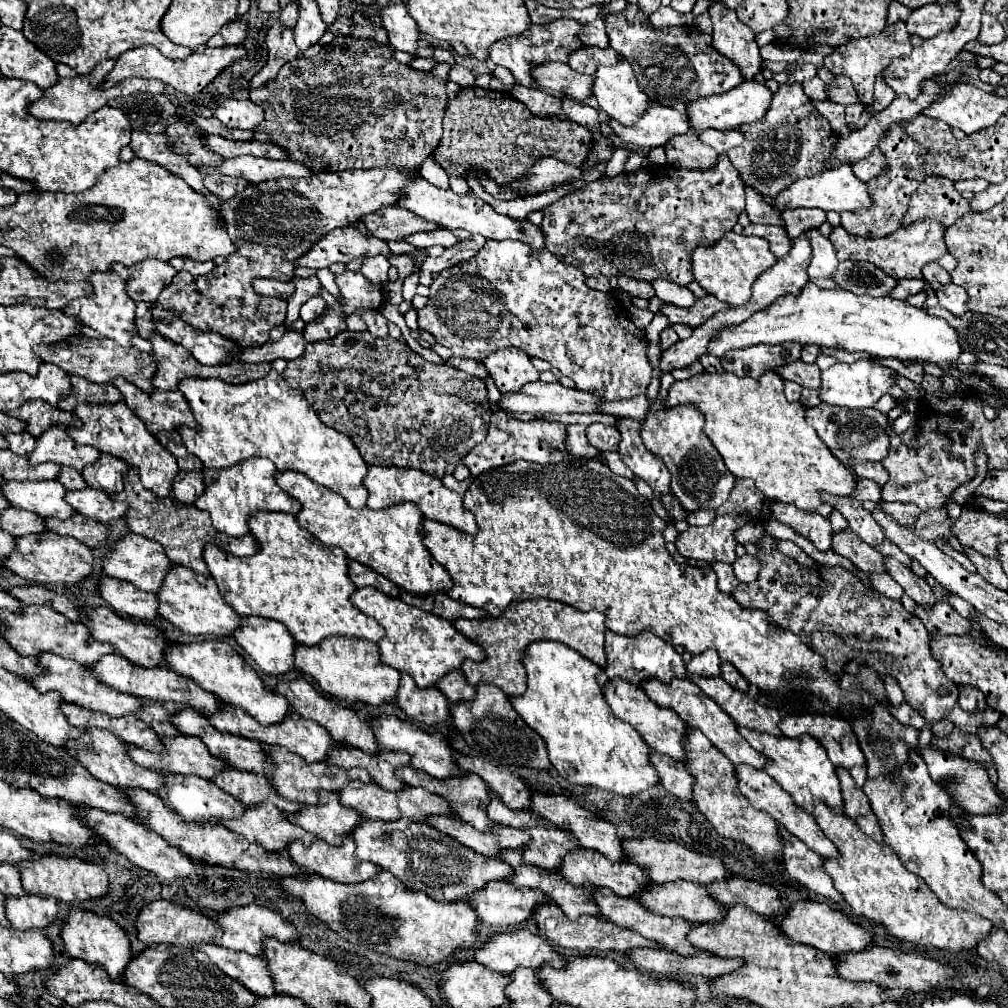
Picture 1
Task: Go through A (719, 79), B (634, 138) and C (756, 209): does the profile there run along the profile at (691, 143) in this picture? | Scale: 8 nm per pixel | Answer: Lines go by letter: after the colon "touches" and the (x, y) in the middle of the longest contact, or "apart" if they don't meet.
A: apart
B: touches (677, 135)
C: apart

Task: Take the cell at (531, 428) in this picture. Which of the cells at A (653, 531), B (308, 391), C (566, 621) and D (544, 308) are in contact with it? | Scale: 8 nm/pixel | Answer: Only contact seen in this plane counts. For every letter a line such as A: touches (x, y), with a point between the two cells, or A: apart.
A: touches (518, 460)
B: touches (474, 446)
C: apart
D: apart

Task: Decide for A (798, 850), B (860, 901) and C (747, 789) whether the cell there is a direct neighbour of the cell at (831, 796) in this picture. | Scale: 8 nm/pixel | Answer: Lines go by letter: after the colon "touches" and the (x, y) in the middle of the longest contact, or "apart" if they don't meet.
A: apart
B: touches (826, 804)
C: touches (787, 792)

